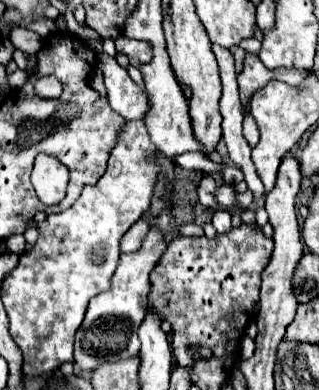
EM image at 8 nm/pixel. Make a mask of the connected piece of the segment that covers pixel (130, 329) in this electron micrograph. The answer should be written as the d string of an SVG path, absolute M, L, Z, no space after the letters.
M151 229L137 253L125 253L119 259L119 265L111 279L111 289L95 295L89 301L85 319L75 335L75 363L83 371L93 371L105 361L121 361L139 355L141 341L137 337L137 329L147 313L147 295L151 289L149 273L159 263L161 255L167 249L167 241L163 239L159 229Z

